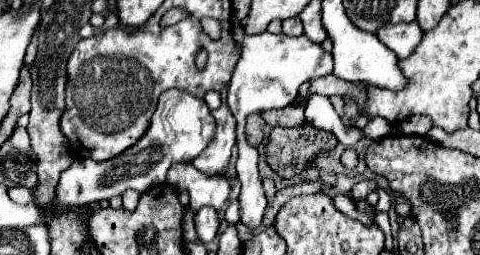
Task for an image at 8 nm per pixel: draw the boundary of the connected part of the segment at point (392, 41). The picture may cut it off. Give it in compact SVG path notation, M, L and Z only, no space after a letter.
M410 22L410 24L384 26L384 30L380 30L378 36L380 42L384 42L384 46L388 46L398 54L398 58L406 58L414 52L418 42L422 40L422 30L416 22Z

